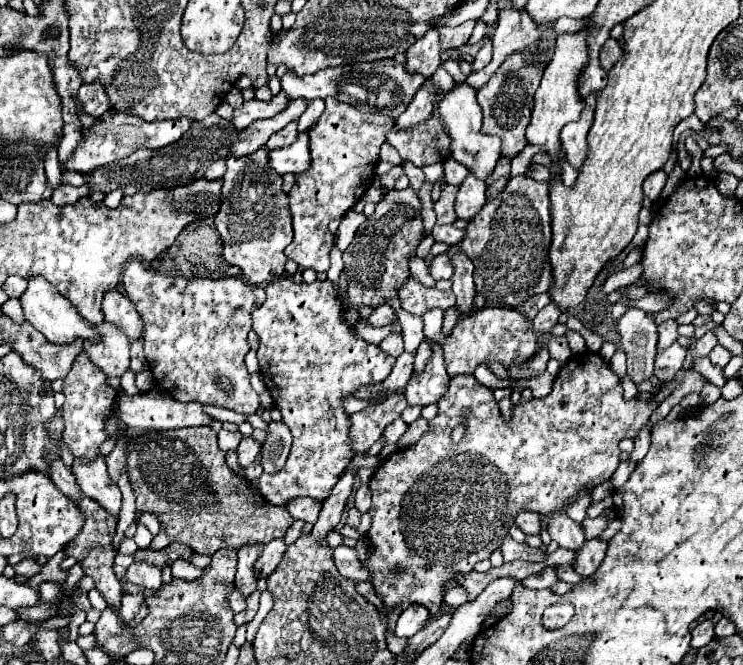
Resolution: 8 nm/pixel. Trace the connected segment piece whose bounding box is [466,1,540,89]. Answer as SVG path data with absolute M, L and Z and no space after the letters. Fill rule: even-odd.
M512 1L504 5L498 13L498 29L492 37L494 45L494 57L488 67L484 67L478 73L468 75L468 85L478 89L488 81L488 77L502 65L502 61L512 55L514 51L526 51L540 43L540 29L536 23L532 23L530 15L524 9L516 9Z

